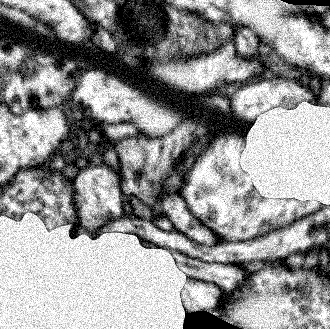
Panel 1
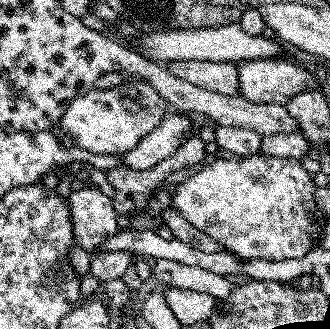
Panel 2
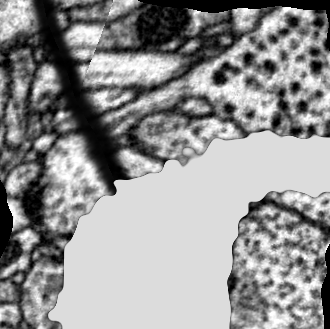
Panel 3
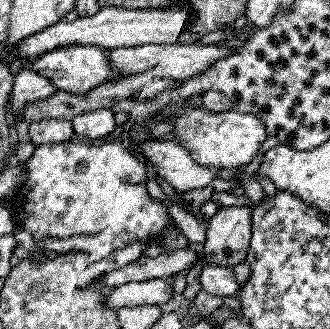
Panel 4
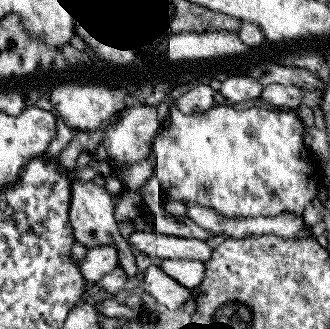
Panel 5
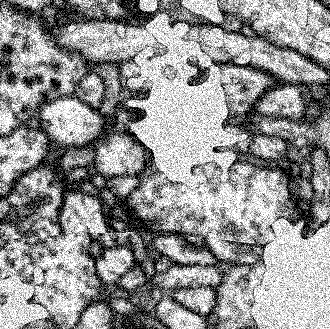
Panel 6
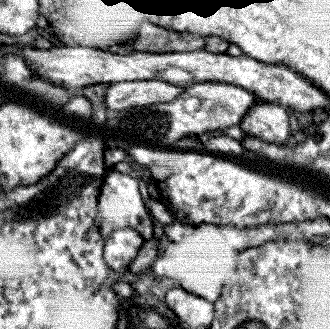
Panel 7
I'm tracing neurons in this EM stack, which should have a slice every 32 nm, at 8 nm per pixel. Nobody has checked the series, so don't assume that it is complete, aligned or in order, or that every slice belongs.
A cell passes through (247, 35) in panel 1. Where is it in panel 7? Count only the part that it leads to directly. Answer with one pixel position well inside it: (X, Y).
(214, 44)

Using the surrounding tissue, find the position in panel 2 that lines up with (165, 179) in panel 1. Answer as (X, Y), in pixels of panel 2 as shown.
(160, 193)

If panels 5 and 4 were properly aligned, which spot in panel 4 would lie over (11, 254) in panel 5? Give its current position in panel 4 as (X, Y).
(309, 266)

